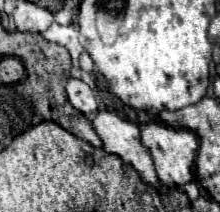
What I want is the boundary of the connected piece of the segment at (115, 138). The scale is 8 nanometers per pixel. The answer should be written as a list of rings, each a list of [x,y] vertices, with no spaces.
[[[97,112],[91,118],[91,126],[97,132],[97,136],[103,142],[103,150],[107,154],[117,154],[121,160],[129,160],[133,168],[151,182],[151,186],[159,186],[159,190],[165,192],[165,186],[157,180],[151,156],[141,144],[139,136],[139,126],[133,122],[123,120],[115,112]]]

